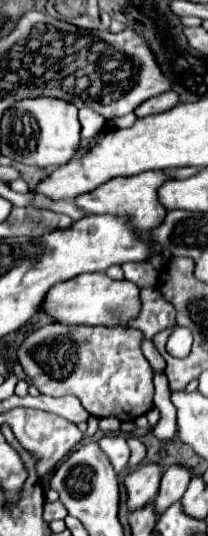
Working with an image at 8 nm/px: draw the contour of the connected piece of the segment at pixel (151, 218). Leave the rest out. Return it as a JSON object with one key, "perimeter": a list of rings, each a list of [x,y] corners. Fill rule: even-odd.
{"perimeter":[[[145,171],[145,173],[139,173],[135,177],[117,177],[117,179],[107,181],[107,185],[101,185],[99,189],[95,189],[91,193],[79,195],[79,199],[75,199],[75,203],[81,209],[85,209],[87,213],[95,213],[95,215],[105,215],[105,213],[129,215],[135,227],[139,227],[141,231],[149,233],[149,229],[159,227],[163,223],[165,215],[167,215],[167,209],[159,203],[157,191],[169,179],[171,177],[165,175],[163,171]]]}

